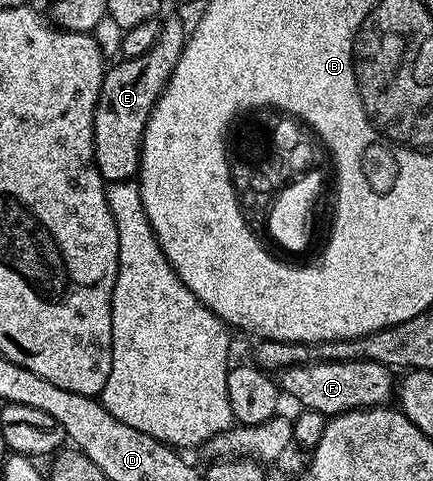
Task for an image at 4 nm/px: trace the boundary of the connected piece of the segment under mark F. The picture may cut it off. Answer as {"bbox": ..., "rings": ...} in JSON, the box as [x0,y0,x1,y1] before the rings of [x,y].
{"bbox":[276,360,396,416],"rings":[[[352,360],[351,362],[317,362],[307,366],[293,366],[281,371],[276,381],[281,393],[290,398],[295,398],[297,404],[304,410],[315,410],[327,416],[346,414],[350,410],[364,410],[375,406],[386,406],[391,401],[396,390],[396,378],[393,378],[391,367],[373,362],[372,360]]]}

